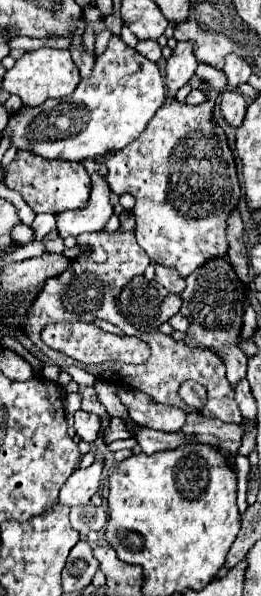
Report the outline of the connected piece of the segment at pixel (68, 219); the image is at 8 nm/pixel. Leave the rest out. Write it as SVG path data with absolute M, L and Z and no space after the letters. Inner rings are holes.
M93 174L91 176L91 198L89 206L83 210L69 210L57 214L57 234L59 238L67 236L79 236L83 232L97 232L103 230L107 220L113 214L113 206L109 202L109 186L103 176Z

